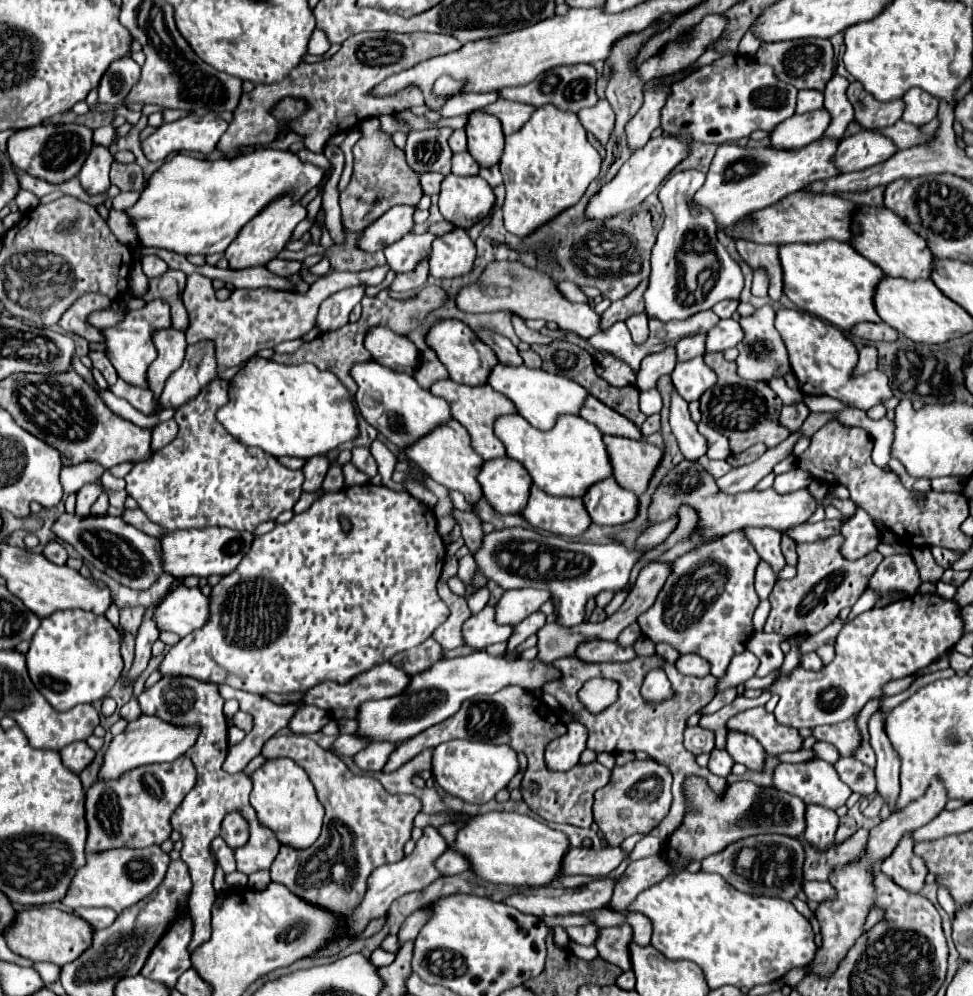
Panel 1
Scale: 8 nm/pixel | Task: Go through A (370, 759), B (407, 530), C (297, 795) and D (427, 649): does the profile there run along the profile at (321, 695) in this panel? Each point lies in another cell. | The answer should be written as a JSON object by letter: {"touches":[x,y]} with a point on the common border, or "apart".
{"A":"apart","B":{"touches":[349,680]},"C":"apart","D":{"touches":[401,668]}}

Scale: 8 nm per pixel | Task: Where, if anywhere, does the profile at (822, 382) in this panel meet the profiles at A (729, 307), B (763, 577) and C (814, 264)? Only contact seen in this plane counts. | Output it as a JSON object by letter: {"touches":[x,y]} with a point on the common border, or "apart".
{"A":"apart","B":"apart","C":{"touches":[820,318]}}

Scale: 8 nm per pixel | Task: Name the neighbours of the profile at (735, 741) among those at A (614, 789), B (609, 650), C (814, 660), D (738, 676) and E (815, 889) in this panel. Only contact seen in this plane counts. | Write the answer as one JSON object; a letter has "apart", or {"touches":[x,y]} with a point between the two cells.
{"A":"apart","B":"apart","C":"apart","D":"apart","E":"apart"}

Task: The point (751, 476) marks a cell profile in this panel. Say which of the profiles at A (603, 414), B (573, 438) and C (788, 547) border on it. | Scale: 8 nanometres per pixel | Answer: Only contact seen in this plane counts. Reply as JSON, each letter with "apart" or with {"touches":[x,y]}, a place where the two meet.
{"A":"apart","B":"apart","C":"apart"}

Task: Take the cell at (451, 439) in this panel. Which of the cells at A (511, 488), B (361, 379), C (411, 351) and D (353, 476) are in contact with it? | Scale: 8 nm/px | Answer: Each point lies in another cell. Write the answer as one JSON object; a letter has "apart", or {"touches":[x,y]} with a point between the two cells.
{"A":{"touches":[477,480]},"B":{"touches":[422,437]},"C":"apart","D":"apart"}

